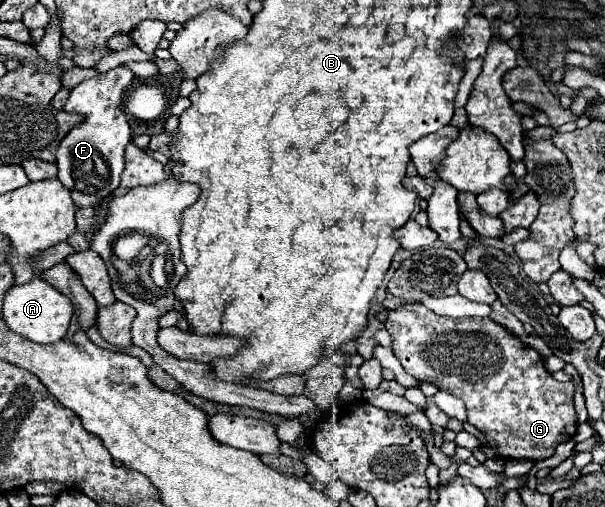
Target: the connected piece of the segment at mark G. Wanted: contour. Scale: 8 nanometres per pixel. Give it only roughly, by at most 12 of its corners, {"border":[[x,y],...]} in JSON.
{"border":[[388,314],[404,370],[504,460],[576,434],[574,382],[490,318]]}

